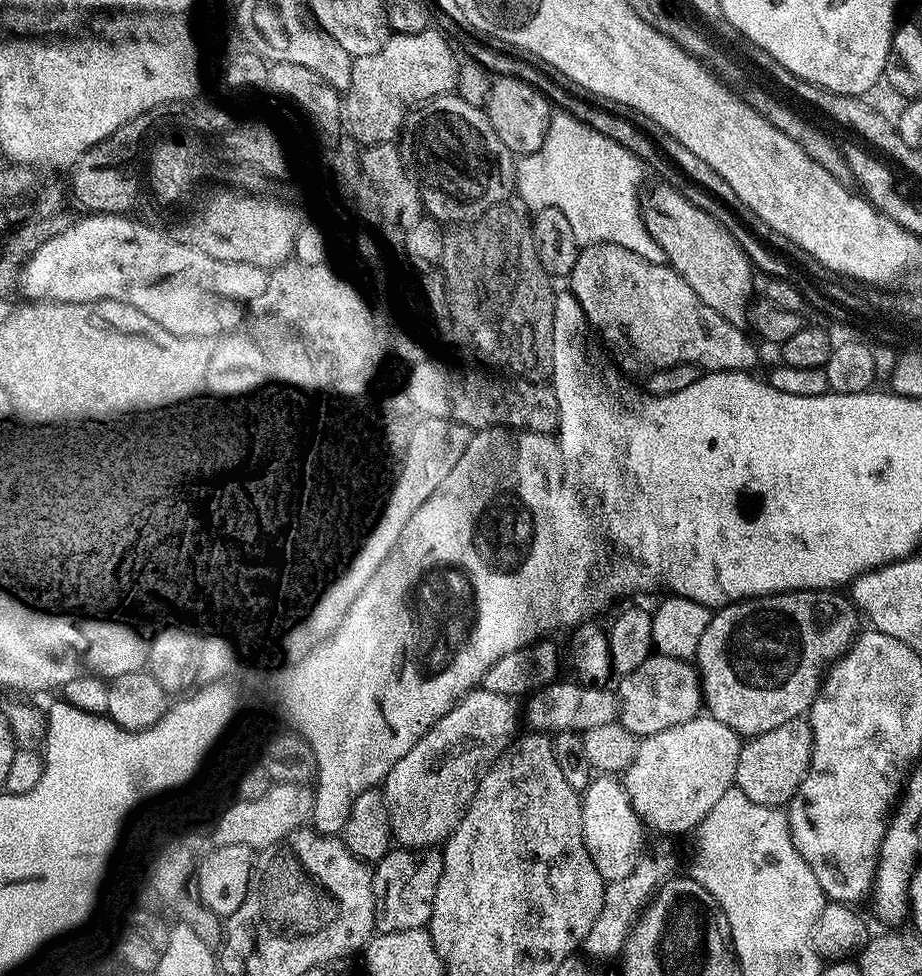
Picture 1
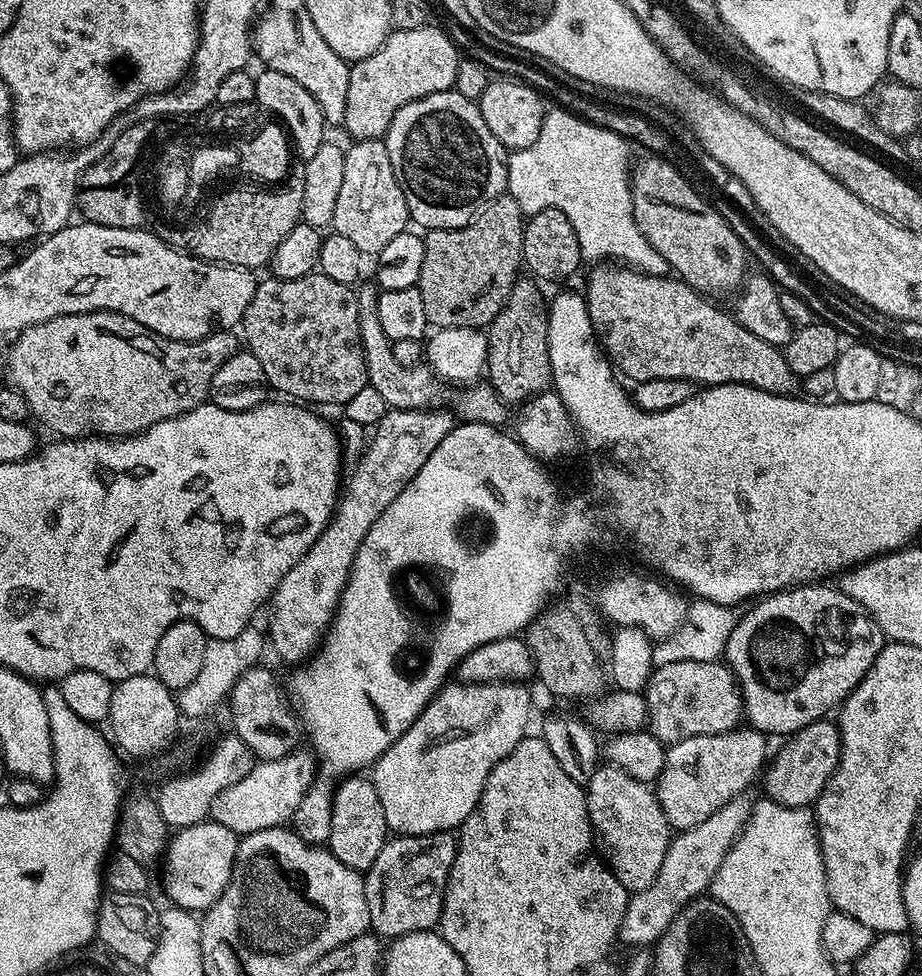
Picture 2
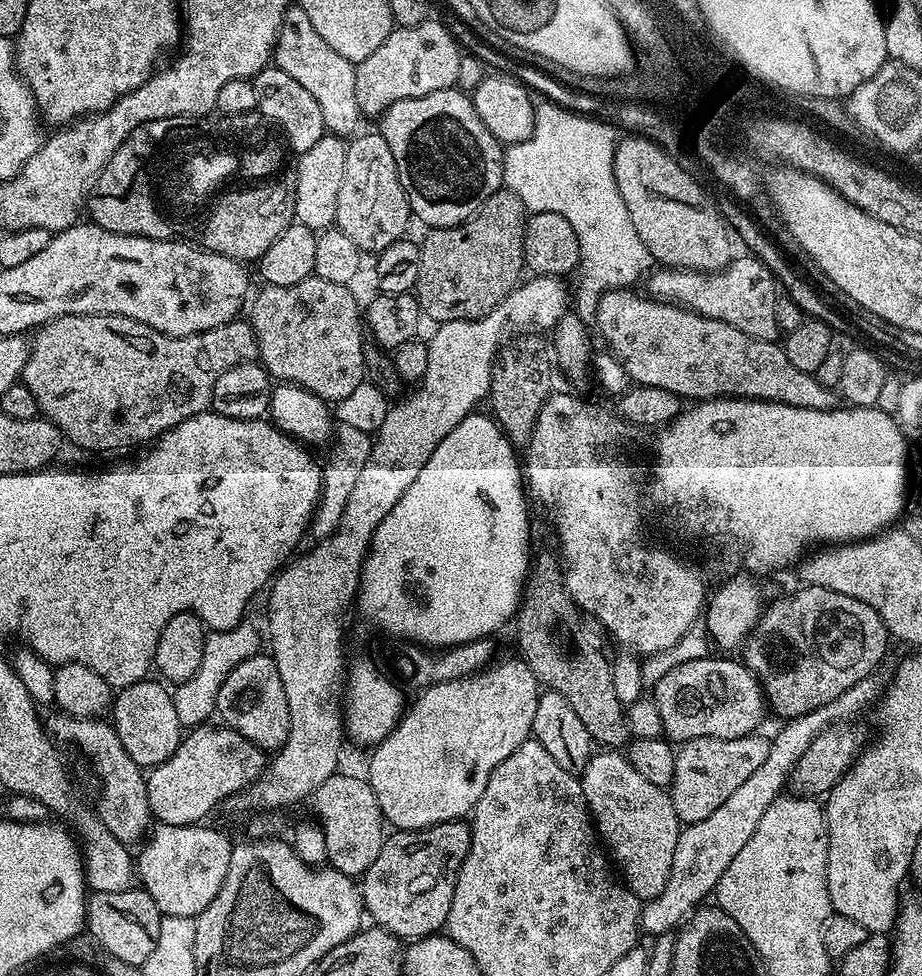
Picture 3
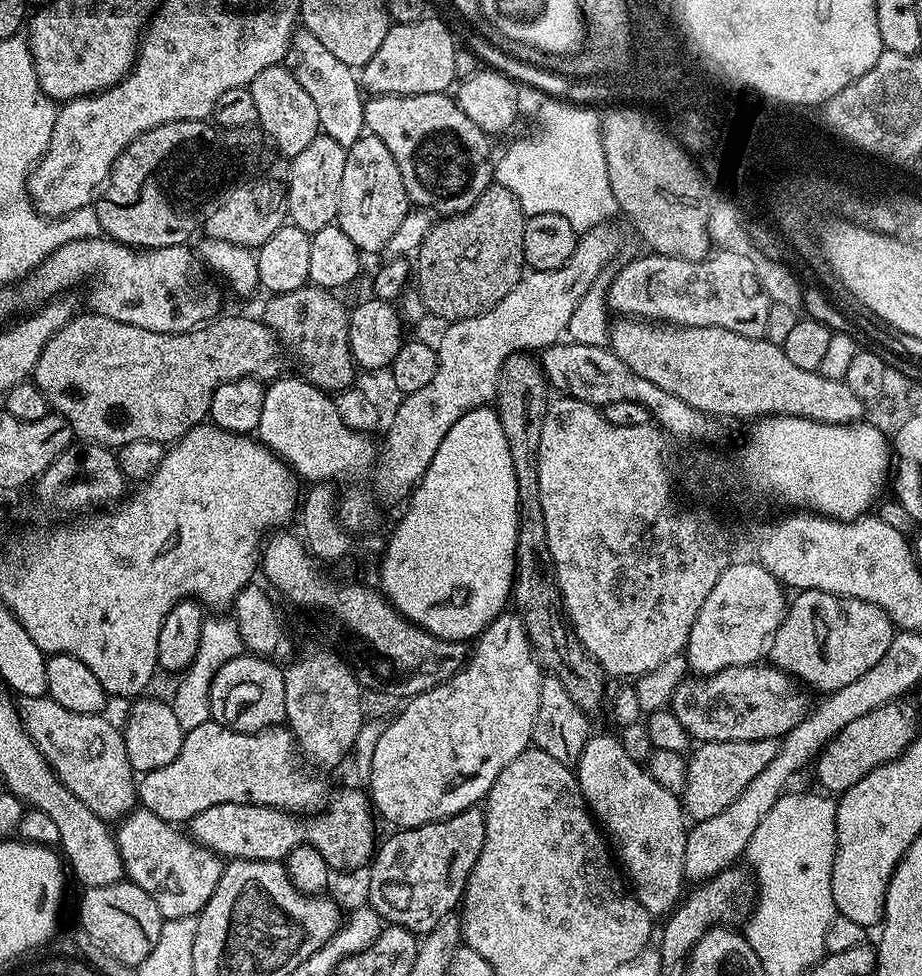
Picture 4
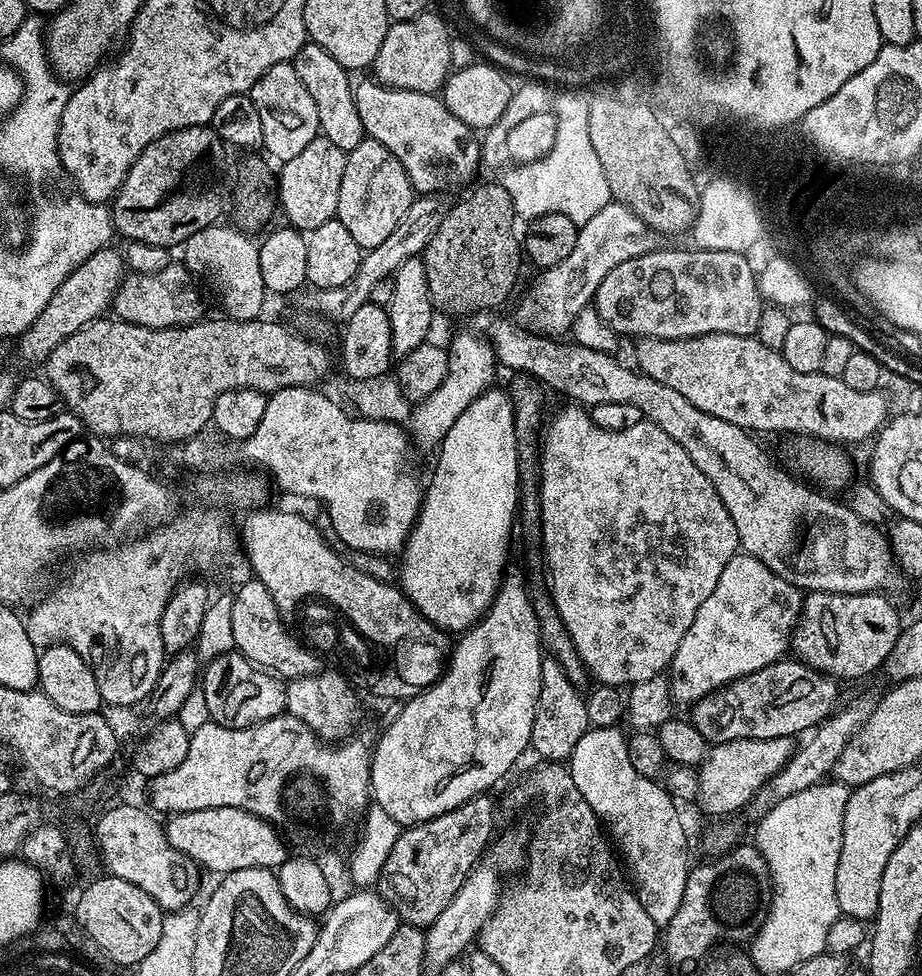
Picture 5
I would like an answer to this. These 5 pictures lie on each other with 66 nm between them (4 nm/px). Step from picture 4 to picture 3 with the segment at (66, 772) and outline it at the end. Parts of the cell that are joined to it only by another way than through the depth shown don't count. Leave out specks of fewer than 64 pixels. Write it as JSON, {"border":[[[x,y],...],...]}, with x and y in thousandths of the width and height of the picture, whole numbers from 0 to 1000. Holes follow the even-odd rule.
{"border":[[[60,733],[51,735],[50,738],[50,745],[57,759],[66,763],[67,761],[79,762],[80,765],[87,766],[88,773],[100,782],[101,793],[110,799],[108,817],[105,818],[104,824],[102,823],[103,833],[116,842],[118,850],[130,861],[143,863],[150,860],[151,862],[162,851],[163,841],[166,839],[163,821],[159,817],[158,795],[148,784],[145,777],[137,773],[126,747],[113,736],[86,738],[79,734]]]}

